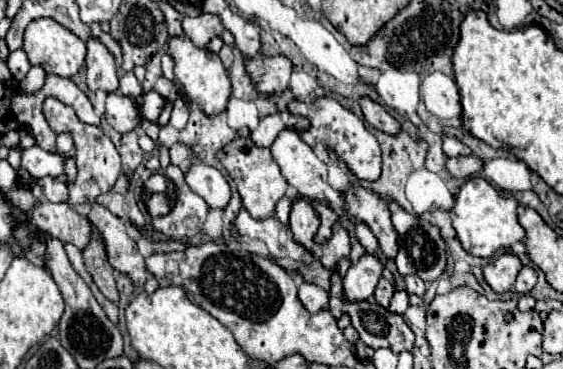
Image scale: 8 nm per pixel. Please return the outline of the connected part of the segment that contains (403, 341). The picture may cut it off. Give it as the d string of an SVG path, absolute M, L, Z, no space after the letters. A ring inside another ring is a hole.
M333 273L331 277L331 293L329 293L329 311L335 319L341 317L341 313L349 313L351 317L351 325L357 329L359 337L363 343L367 343L369 347L373 349L379 349L379 347L387 347L387 349L393 349L393 353L403 353L403 351L411 351L413 345L415 345L415 335L413 331L409 329L409 325L405 323L405 319L401 315L395 315L391 311L387 311L385 307L377 305L377 303L369 303L369 301L359 301L359 303L347 303L343 301L343 287L341 287L341 279L337 273Z

